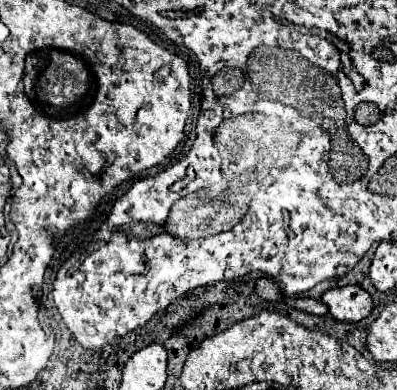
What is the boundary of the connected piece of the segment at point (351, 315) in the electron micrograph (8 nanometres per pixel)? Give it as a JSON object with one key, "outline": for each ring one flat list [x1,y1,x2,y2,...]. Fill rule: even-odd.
{"outline":[[360,286,332,288,322,294,322,302,340,322,360,322,372,312,372,298]]}

